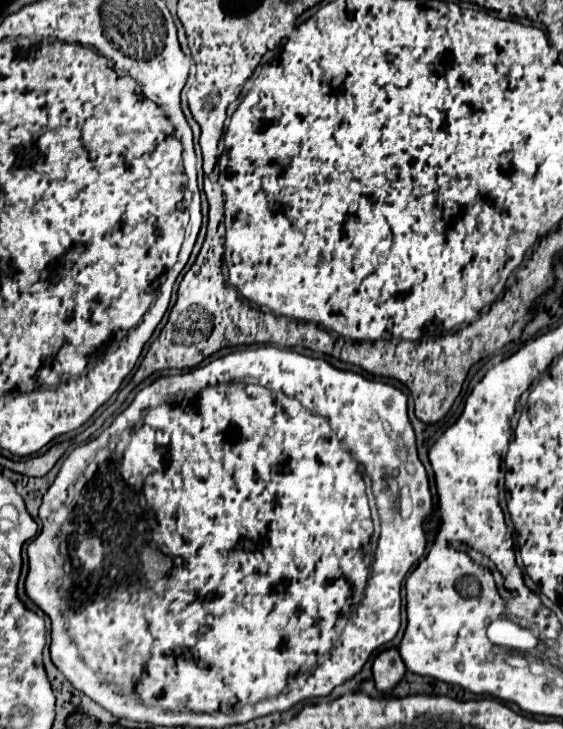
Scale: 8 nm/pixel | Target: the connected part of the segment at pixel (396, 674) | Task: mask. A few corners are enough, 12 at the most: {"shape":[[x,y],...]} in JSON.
{"shape":[[398,648],[374,660],[376,688],[392,690],[406,672]]}

